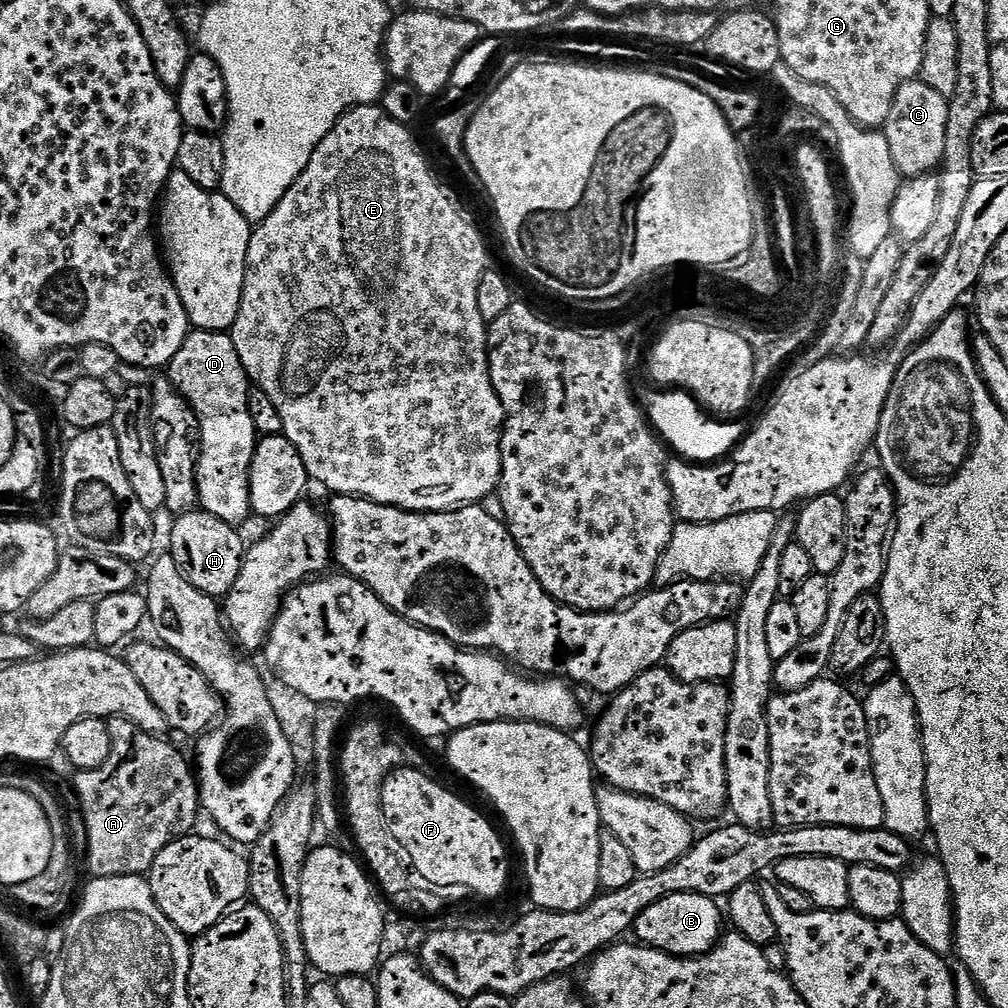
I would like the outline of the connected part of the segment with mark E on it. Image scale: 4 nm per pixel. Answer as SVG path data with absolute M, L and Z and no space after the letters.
M363 104L360 108L351 108L344 114L335 126L322 138L322 142L314 150L306 170L290 186L290 190L278 202L274 209L263 222L255 225L248 247L248 273L244 279L244 289L240 299L240 309L236 320L232 323L230 335L234 346L238 350L238 358L242 358L242 366L246 370L249 381L255 387L260 388L278 406L278 414L282 414L283 435L294 446L298 446L298 454L302 454L302 462L306 462L306 470L313 481L316 480L324 488L329 488L329 493L341 496L365 496L367 500L373 500L379 504L389 504L395 508L404 508L408 512L450 512L453 508L479 505L486 498L486 494L496 492L500 486L500 433L504 430L504 407L498 398L498 394L492 385L492 379L488 373L488 329L489 325L482 318L478 310L478 288L482 282L482 274L489 271L488 248L484 245L484 236L464 217L462 209L456 205L456 200L440 185L438 177L432 173L426 157L420 153L416 140L412 137L413 129L409 125L396 121L383 108L376 104Z

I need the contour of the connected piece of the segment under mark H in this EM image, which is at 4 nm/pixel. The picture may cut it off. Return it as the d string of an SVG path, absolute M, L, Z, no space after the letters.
M203 510L184 512L171 521L172 537L168 544L173 562L183 576L198 590L207 596L227 597L228 592L238 582L238 574L242 570L246 543L239 536L233 525L222 522L222 518L214 518L214 514Z

